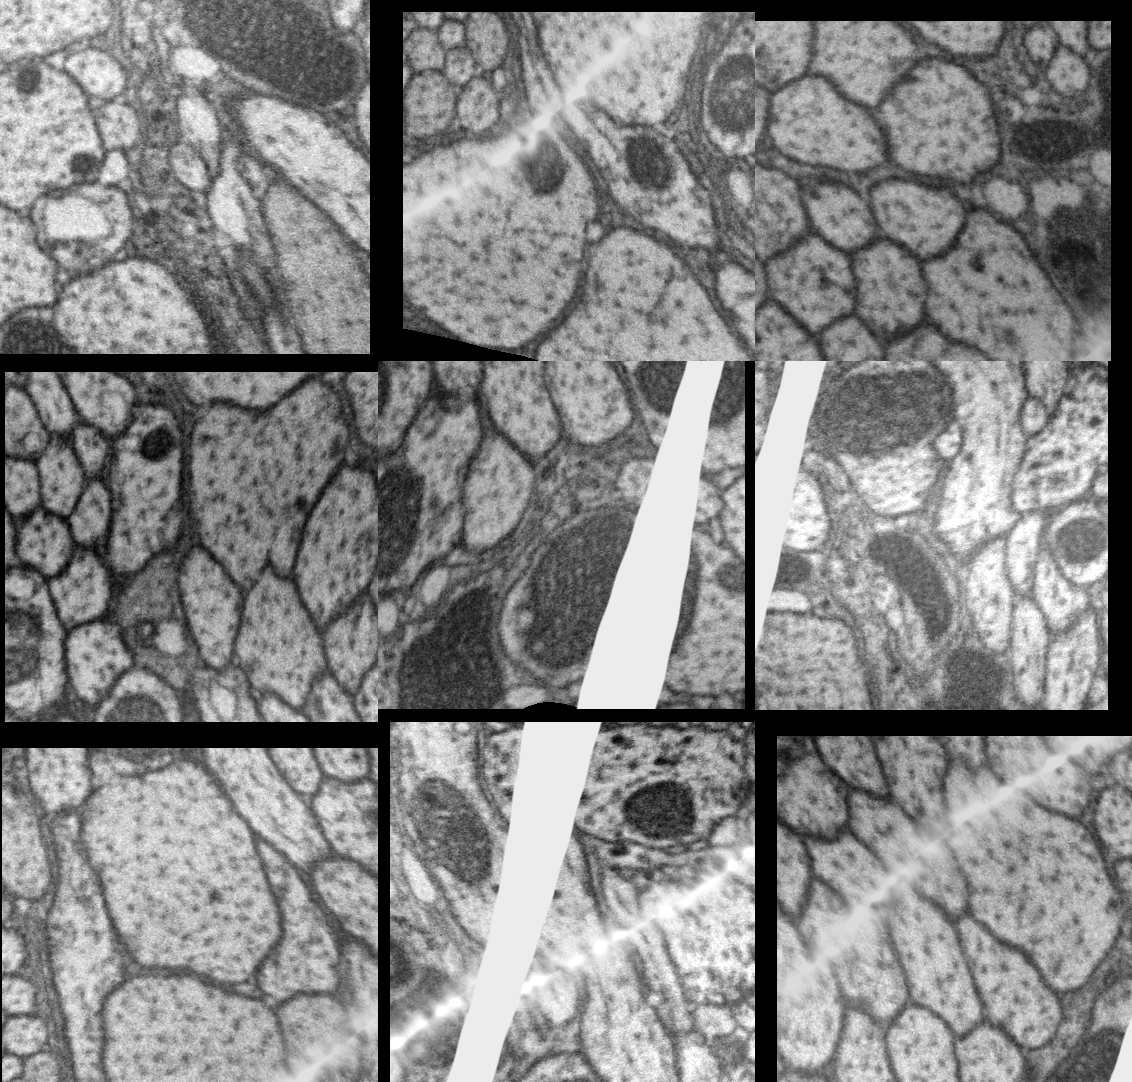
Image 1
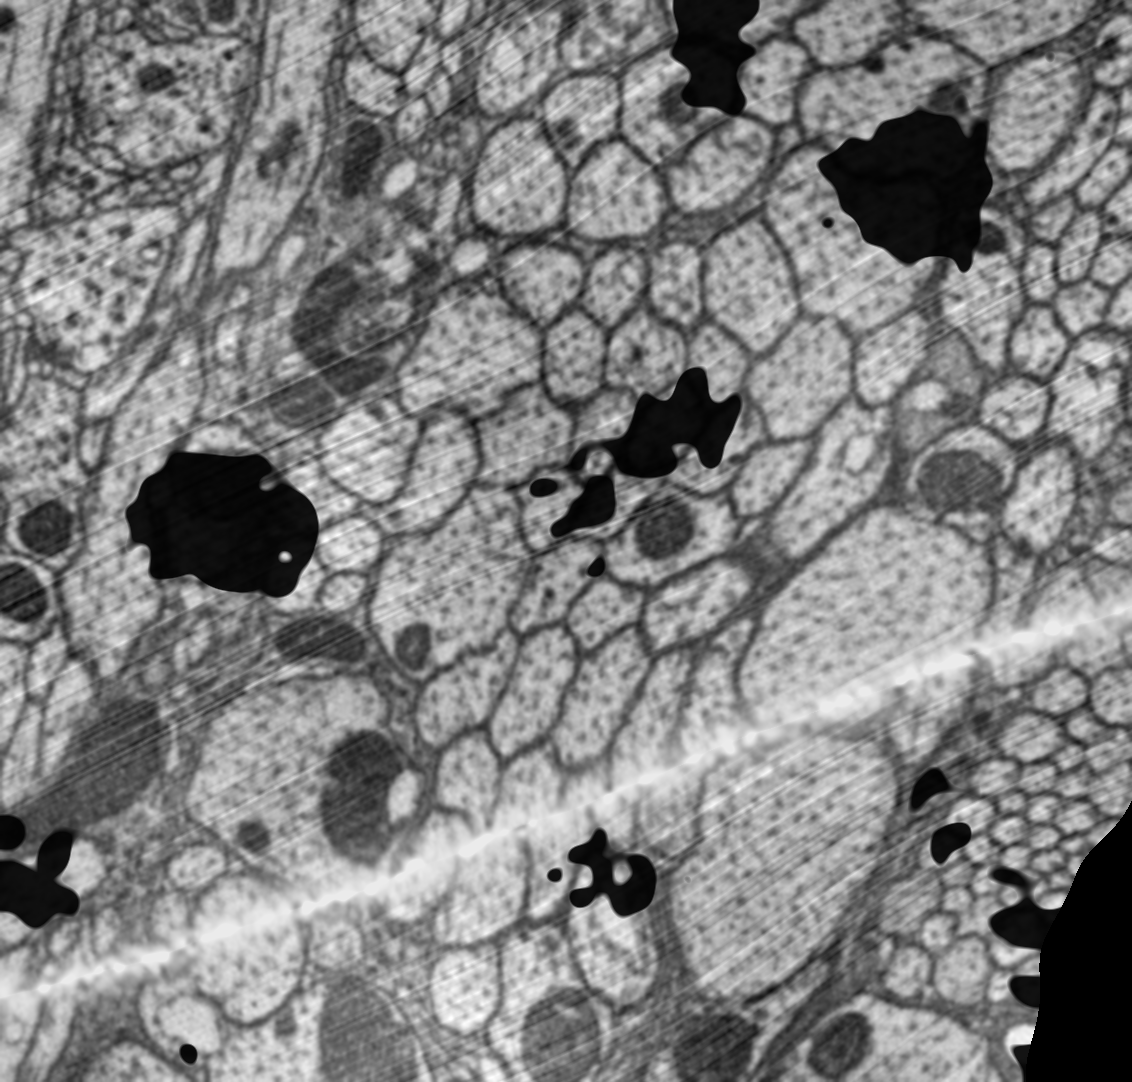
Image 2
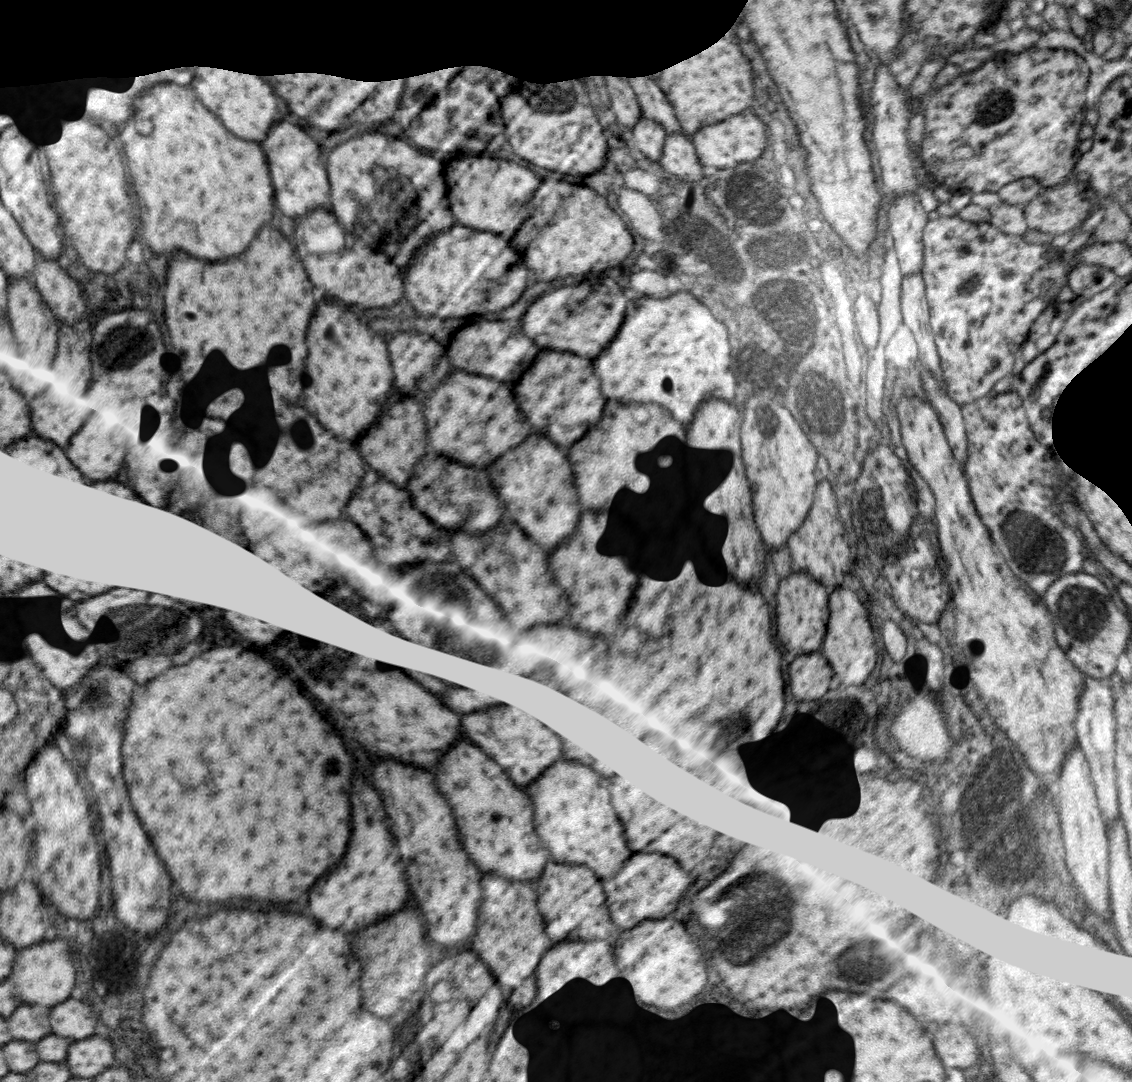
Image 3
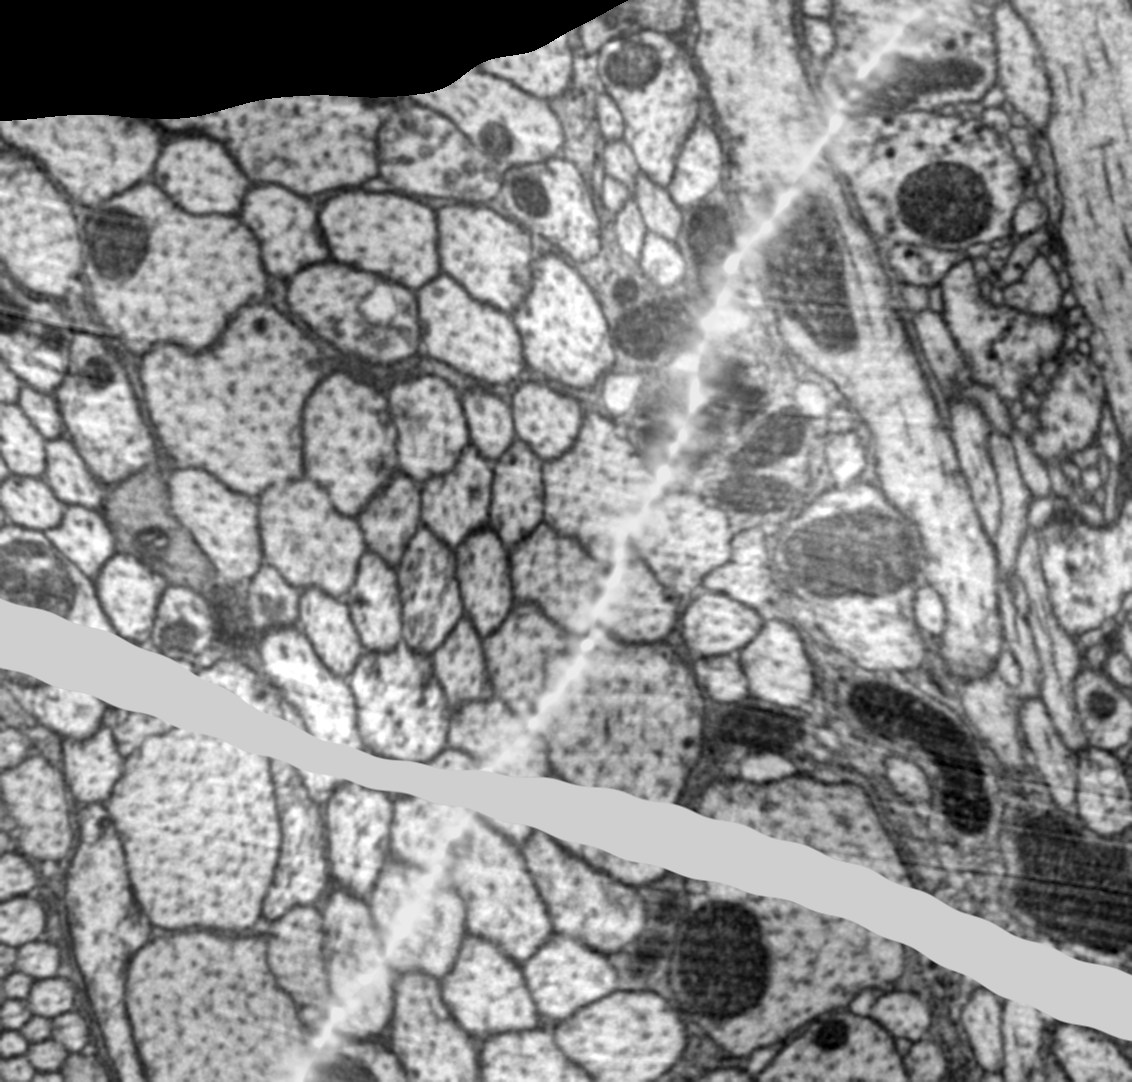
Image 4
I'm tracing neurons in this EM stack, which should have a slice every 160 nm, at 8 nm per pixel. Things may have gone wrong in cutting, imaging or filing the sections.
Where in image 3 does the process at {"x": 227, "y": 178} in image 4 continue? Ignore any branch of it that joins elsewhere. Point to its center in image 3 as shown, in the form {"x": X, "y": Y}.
{"x": 235, "y": 93}

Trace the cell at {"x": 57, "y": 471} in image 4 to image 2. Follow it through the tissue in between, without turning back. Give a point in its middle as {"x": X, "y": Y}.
{"x": 1038, "y": 273}

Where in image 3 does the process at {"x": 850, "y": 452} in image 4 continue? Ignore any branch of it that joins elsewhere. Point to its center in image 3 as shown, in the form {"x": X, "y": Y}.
{"x": 867, "y": 316}

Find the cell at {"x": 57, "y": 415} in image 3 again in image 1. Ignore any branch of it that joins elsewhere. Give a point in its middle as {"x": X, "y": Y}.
{"x": 44, "y": 543}

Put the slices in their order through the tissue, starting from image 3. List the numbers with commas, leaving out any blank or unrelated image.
3, 2, 1, 4

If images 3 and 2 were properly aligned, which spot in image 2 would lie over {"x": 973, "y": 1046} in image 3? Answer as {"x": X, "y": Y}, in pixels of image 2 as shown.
{"x": 158, "y": 905}

